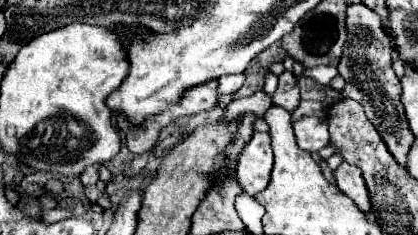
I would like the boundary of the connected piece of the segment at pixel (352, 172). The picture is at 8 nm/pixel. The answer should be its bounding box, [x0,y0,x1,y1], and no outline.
[335,162,371,212]

